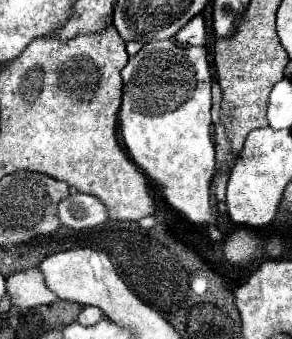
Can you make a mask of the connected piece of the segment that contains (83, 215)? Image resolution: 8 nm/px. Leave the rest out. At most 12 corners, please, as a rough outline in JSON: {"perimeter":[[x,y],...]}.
{"perimeter":[[69,194],[57,216],[75,230],[101,226],[109,218],[99,198]]}

